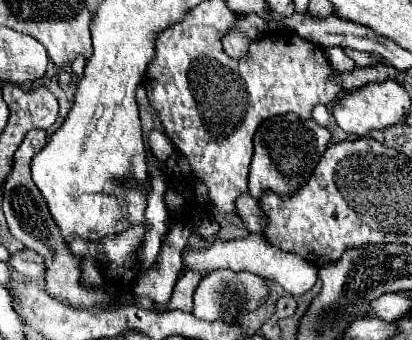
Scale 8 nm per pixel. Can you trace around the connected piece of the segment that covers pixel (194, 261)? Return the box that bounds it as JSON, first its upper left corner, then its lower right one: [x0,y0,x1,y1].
[184,234,318,296]

